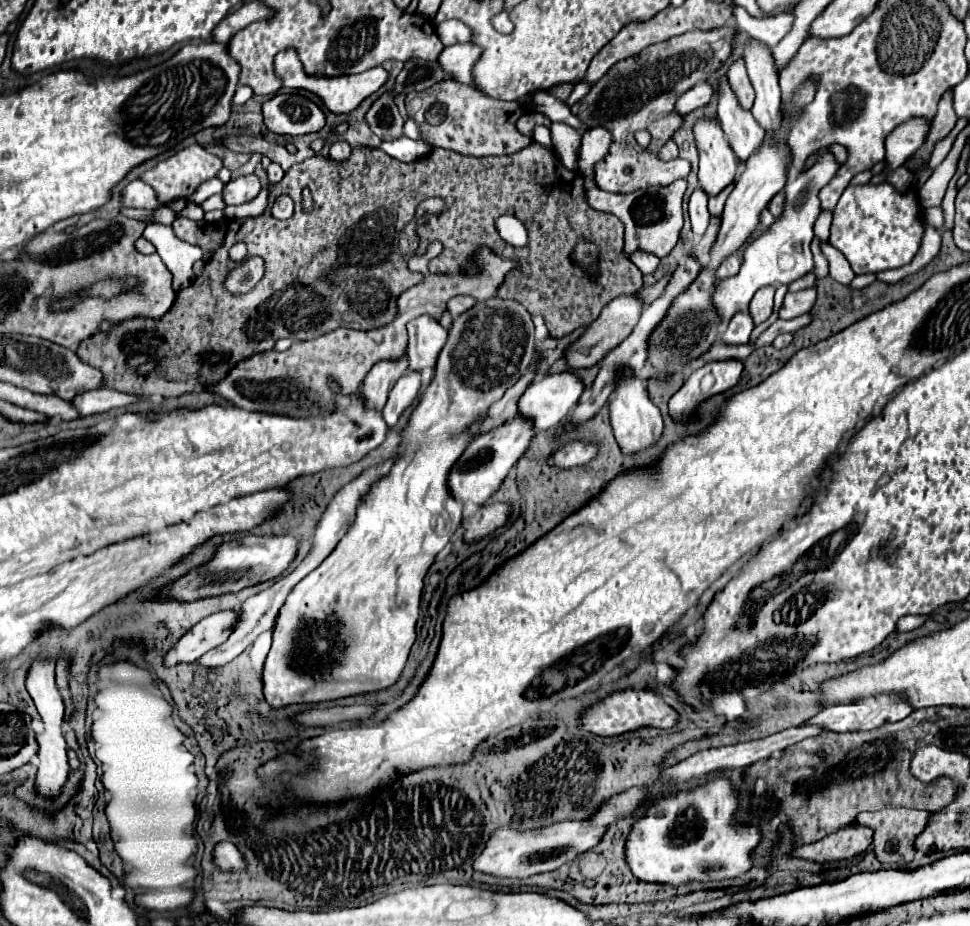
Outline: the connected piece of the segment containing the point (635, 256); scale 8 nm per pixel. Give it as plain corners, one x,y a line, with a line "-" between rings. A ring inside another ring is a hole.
636,251
630,255
630,261
644,273
644,275
650,275
656,271
660,259
656,255
650,255
650,253
644,253
644,251

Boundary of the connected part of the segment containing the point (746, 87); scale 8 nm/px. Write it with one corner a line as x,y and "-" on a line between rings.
736,61
728,71
728,83
732,83
732,91
736,91
736,99
744,109
750,109
754,103
754,89
748,79
744,61

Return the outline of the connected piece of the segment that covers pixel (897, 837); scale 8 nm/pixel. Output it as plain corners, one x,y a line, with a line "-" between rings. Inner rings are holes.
902,807
899,809
890,808
880,809
874,813
860,813
856,817
856,823
866,825
874,831
874,841
872,841
872,851
876,853
878,861
888,863
888,865
904,865
910,863
914,859
916,849
912,847
916,835
920,835
920,831
924,831
924,827
928,825
928,811
920,811
918,809
906,809

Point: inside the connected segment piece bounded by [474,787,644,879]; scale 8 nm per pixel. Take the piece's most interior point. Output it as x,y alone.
508,854

